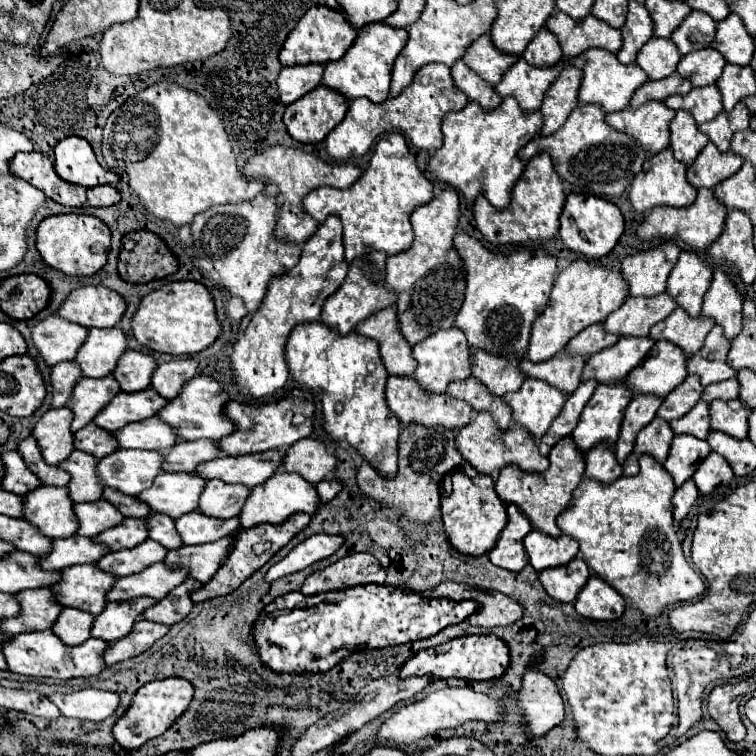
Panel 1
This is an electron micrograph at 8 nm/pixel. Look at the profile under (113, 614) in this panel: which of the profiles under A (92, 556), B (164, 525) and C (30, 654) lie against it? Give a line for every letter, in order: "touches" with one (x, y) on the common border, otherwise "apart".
A: apart
B: apart
C: touches (100, 639)

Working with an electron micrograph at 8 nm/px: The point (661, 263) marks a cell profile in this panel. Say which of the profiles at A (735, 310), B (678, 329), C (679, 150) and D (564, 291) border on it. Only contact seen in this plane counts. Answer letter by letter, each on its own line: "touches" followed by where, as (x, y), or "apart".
A: apart
B: apart
C: apart
D: touches (624, 280)

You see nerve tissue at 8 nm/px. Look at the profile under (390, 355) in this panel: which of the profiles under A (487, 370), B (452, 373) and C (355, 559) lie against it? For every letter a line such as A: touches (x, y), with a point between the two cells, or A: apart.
A: apart
B: touches (413, 359)
C: apart

